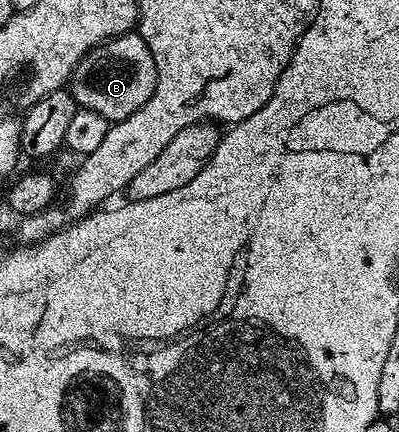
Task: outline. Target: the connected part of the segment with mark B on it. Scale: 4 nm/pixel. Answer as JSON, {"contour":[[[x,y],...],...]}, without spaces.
{"contour":[[[130,32],[120,34],[117,38],[108,38],[93,50],[89,50],[73,69],[73,77],[67,83],[67,89],[82,110],[99,112],[111,124],[131,116],[131,112],[139,112],[147,100],[151,100],[151,92],[155,92],[155,60],[151,56],[151,48],[140,34]]]}

